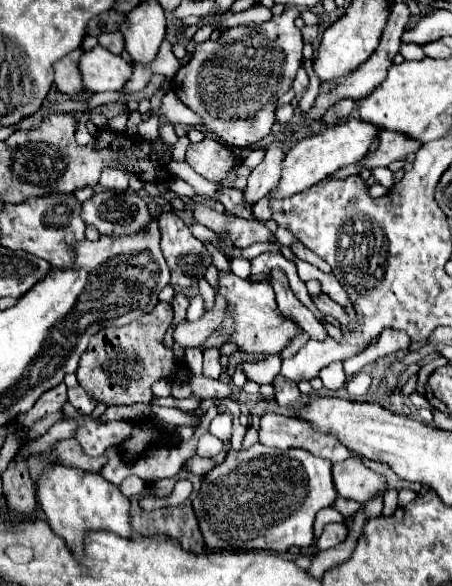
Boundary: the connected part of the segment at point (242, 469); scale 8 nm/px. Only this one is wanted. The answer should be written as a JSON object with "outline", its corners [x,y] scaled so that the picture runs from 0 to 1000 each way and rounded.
{"outline":[[[482,705],[465,725],[465,739],[478,742],[500,763],[500,783],[478,794],[460,811],[451,811],[438,848],[425,855],[429,875],[442,896],[442,910],[451,916],[451,930],[460,937],[482,940],[633,940],[637,933],[686,933],[690,927],[690,896],[695,882],[708,869],[730,865],[743,852],[743,834],[735,828],[726,783],[699,780],[677,766],[633,766],[619,770],[611,763],[593,763],[580,756],[562,756],[549,766],[518,770],[509,759],[513,746],[513,718],[504,708]]]}

